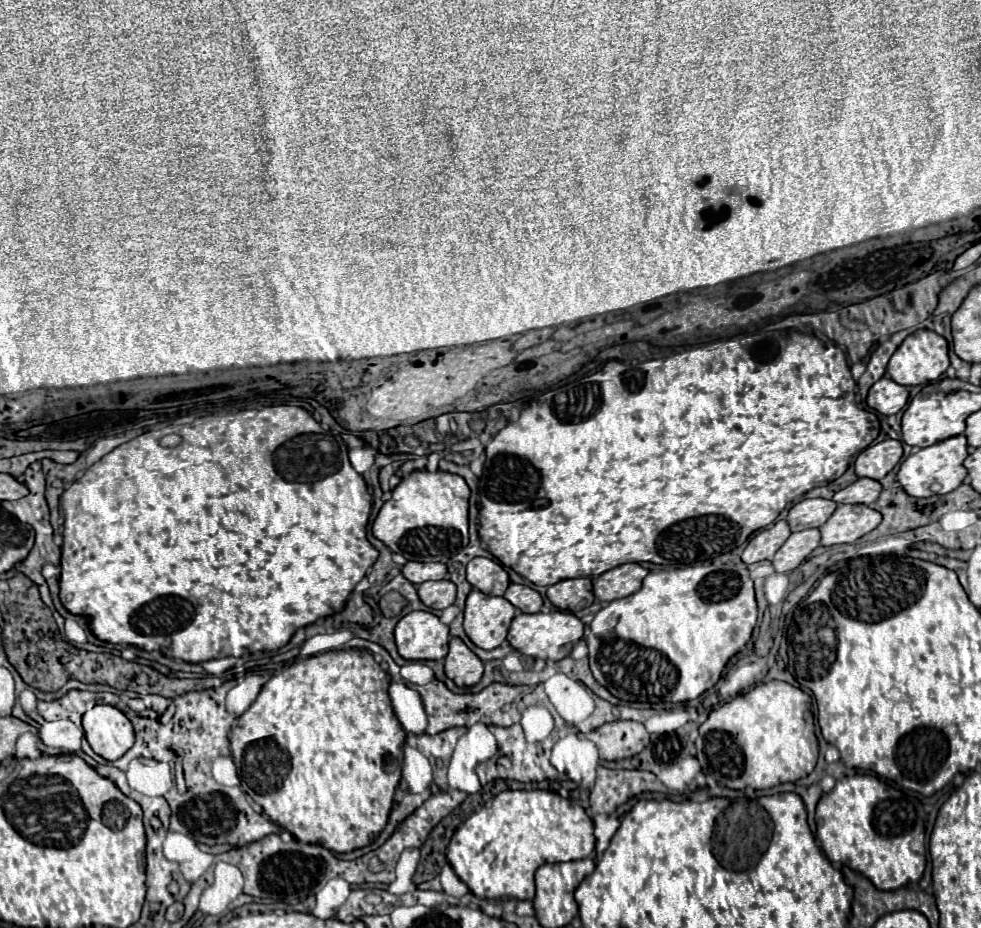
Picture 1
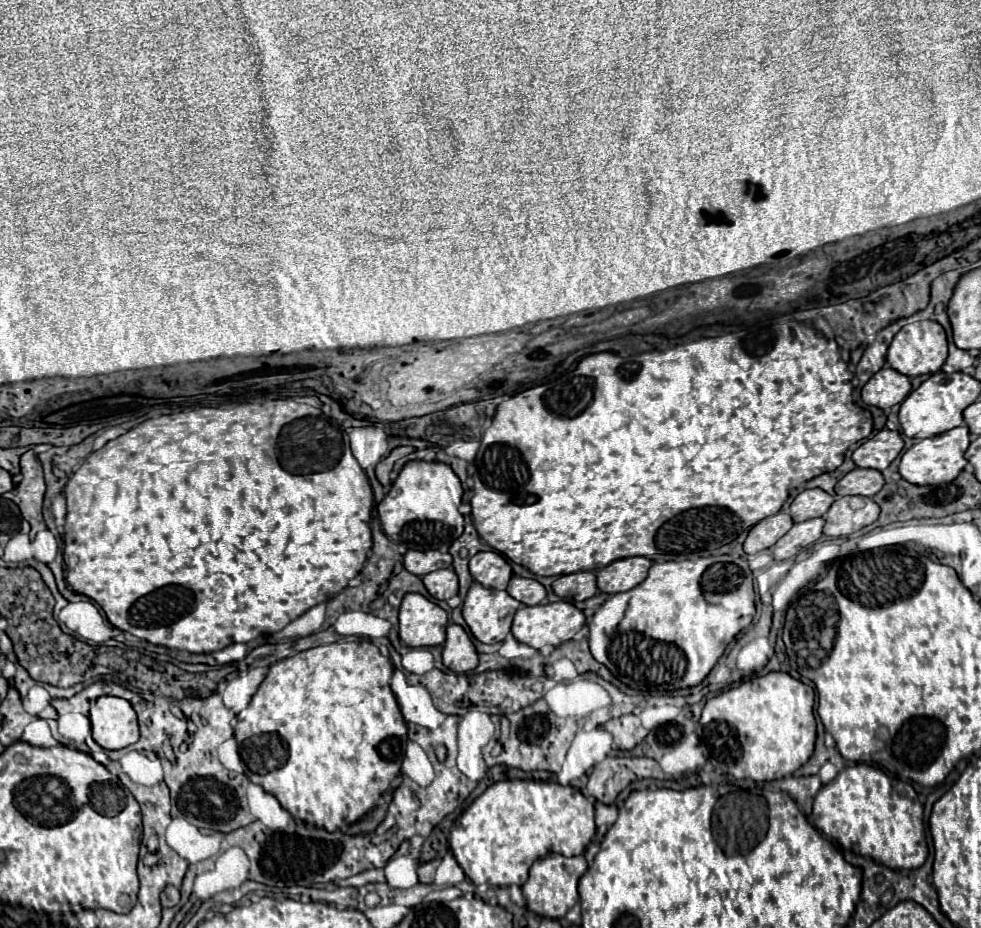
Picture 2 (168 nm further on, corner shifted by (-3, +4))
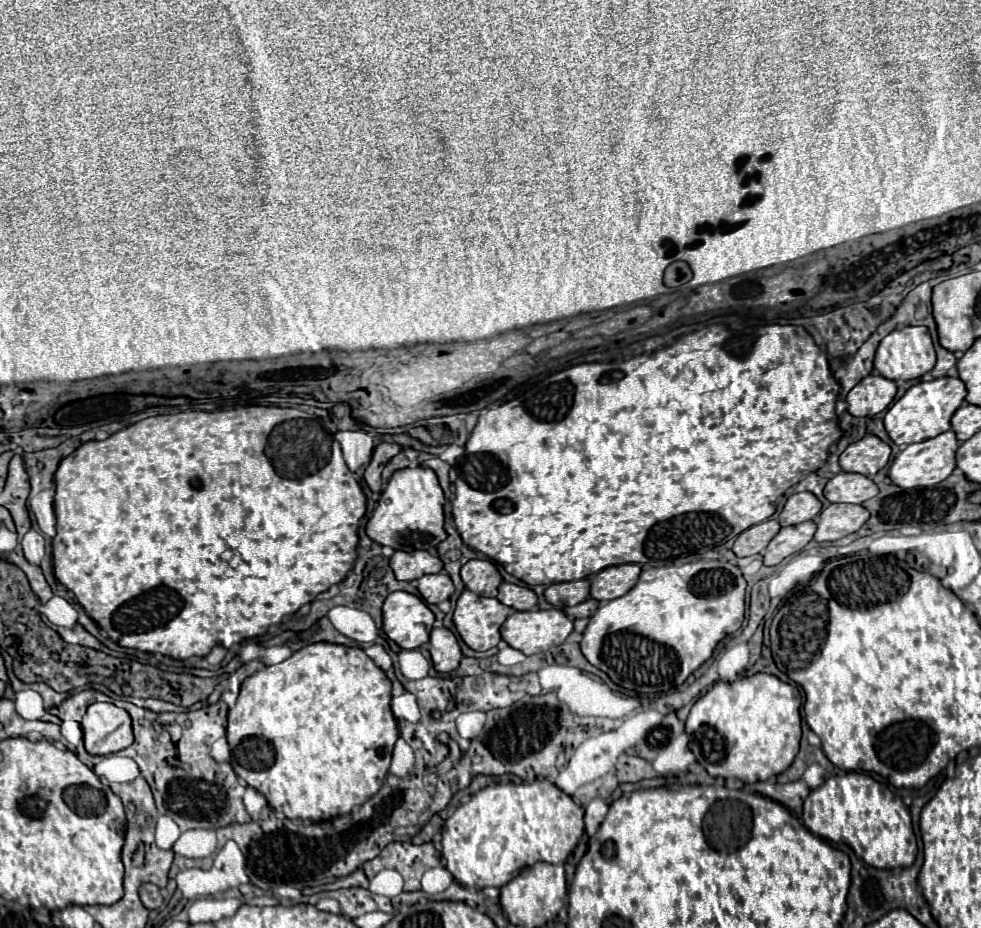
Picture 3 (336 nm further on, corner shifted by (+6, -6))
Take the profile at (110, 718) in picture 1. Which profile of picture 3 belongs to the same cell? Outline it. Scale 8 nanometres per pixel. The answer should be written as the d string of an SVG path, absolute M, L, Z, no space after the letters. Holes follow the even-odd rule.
M90 704L82 718L82 730L88 754L120 752L134 742L130 714L114 704Z

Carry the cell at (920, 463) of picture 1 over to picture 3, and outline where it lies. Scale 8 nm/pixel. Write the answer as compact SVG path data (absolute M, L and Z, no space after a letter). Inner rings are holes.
M952 430L942 432L934 438L928 438L924 442L916 442L916 444L908 444L890 464L888 476L896 486L902 488L922 488L922 486L936 486L938 482L942 482L944 478L948 478L952 474L952 470L956 468L956 450L958 450L958 440L956 434Z

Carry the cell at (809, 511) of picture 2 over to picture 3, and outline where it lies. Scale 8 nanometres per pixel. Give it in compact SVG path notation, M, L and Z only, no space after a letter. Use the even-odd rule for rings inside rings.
M798 492L786 500L778 516L778 522L780 526L794 526L794 524L812 520L820 510L822 510L822 504L812 492Z

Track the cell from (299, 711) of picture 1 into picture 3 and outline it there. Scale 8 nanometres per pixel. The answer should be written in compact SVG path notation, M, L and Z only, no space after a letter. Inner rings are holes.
M316 642L316 644L308 644L304 648L300 648L298 652L294 652L288 660L274 664L274 666L266 666L262 670L258 670L256 674L248 676L242 686L240 686L240 694L238 694L238 702L236 706L228 712L228 744L230 744L230 752L232 752L232 768L234 772L246 780L248 786L256 788L258 792L262 792L268 800L268 804L278 812L284 814L290 820L304 820L304 818L334 818L340 814L350 814L350 810L358 804L364 804L366 798L374 796L380 786L382 780L390 768L390 756L392 756L392 748L394 742L398 740L398 722L390 710L390 694L392 684L388 680L388 676L372 662L372 658L368 658L364 654L362 648L354 648L354 646L340 646L340 644L330 644L330 642Z

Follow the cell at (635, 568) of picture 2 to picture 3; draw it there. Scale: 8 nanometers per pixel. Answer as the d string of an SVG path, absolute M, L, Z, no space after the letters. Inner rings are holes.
M620 564L620 566L610 566L600 570L590 578L590 596L594 600L614 600L624 596L640 576L640 566L638 564Z

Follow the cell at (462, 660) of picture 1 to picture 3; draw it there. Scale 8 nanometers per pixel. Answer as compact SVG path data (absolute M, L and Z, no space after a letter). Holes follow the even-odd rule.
M432 628L430 632L430 656L434 662L434 668L442 674L448 674L458 668L462 660L462 652L458 646L456 636L448 628Z

